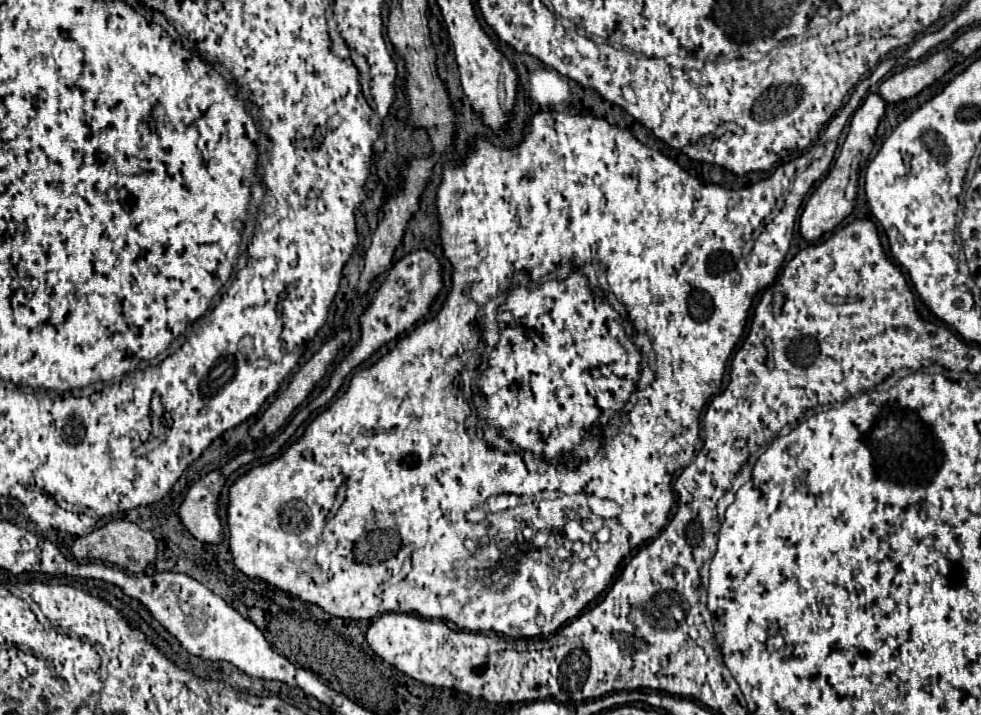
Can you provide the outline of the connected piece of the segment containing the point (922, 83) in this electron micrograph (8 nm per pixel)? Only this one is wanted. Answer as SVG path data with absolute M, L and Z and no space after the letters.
M938 51L932 57L928 57L926 61L910 65L904 71L882 81L878 95L886 103L898 103L898 101L916 97L922 89L936 83L952 67L952 63L954 61L946 55L946 51Z

